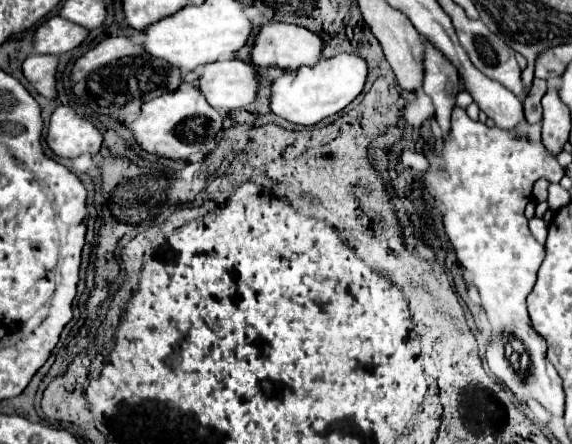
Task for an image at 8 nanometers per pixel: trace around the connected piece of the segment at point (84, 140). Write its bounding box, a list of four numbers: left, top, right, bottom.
[47,105,101,159]

